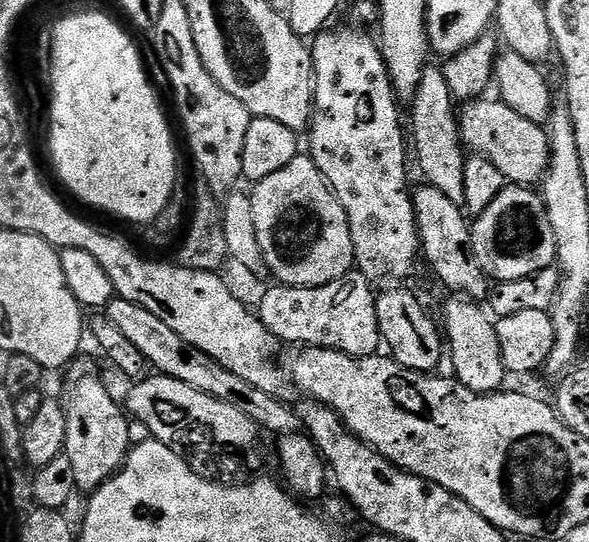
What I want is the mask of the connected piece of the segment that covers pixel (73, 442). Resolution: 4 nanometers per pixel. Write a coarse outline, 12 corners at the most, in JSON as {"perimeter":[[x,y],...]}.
{"perimeter":[[90,360],[69,365],[67,438],[79,493],[132,447],[123,405]]}

